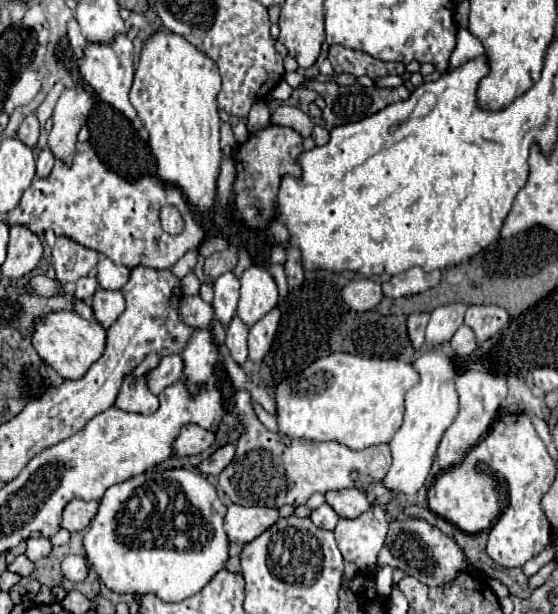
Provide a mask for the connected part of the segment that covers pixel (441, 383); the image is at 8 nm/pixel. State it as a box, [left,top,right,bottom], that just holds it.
[383,345,459,495]

